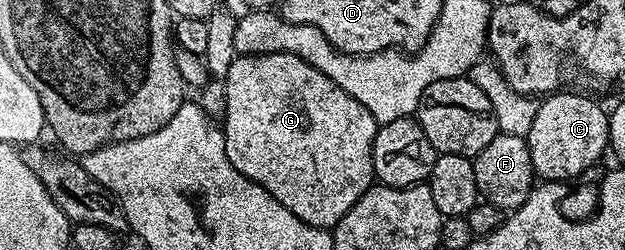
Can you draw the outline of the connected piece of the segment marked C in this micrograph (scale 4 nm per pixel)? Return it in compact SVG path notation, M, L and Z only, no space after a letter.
M563 89L558 93L552 93L538 104L536 117L530 126L526 137L529 145L529 157L533 161L533 169L536 176L543 181L568 181L567 179L579 179L585 173L585 169L596 166L600 162L603 151L609 147L609 118L606 110L602 111L587 95L574 95L571 89Z

